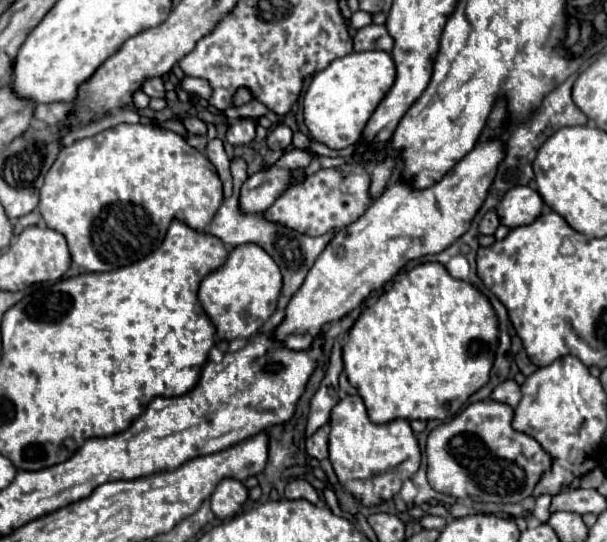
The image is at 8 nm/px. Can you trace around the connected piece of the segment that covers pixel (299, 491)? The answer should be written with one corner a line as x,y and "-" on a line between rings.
292,479
286,485
286,499
306,499
310,503
318,503
318,493
308,481
302,479

